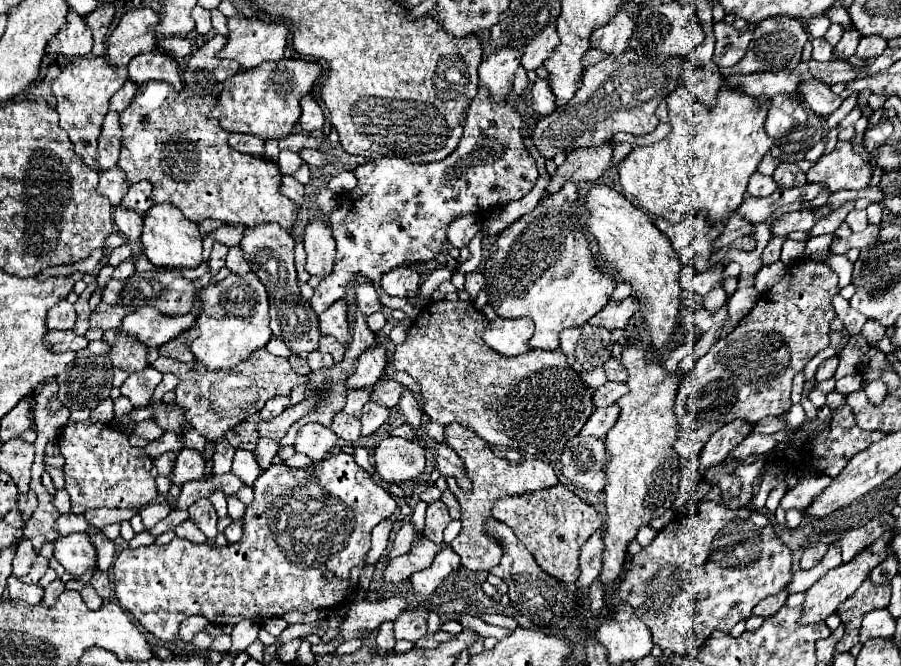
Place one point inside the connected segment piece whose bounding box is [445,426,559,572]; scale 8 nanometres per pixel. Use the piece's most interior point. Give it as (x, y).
(492, 477)

